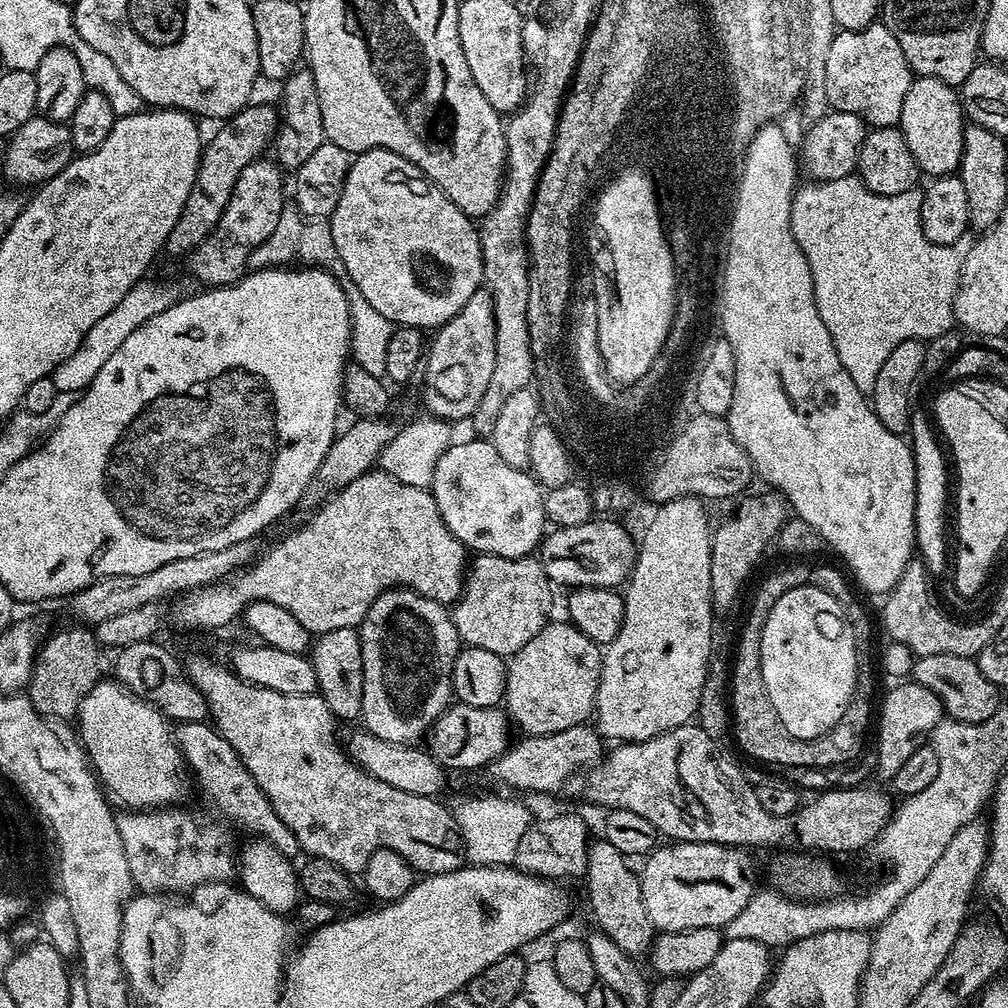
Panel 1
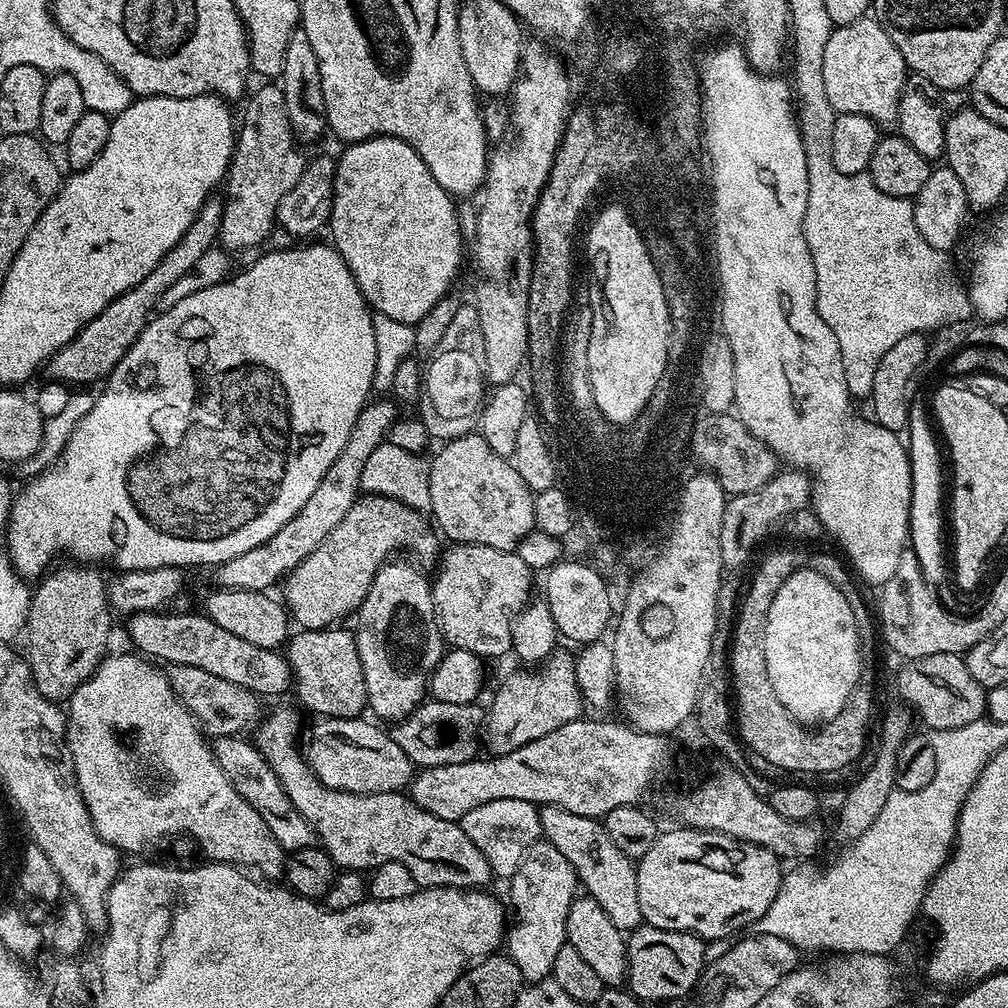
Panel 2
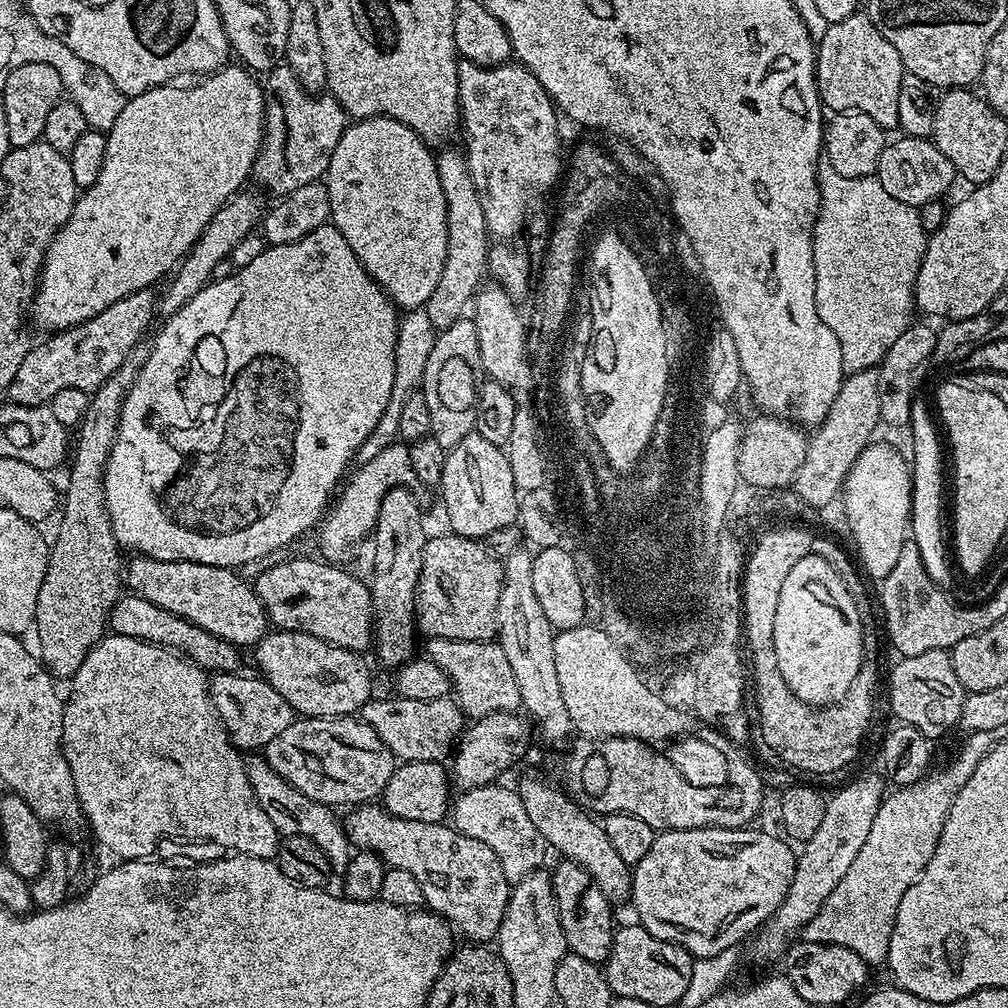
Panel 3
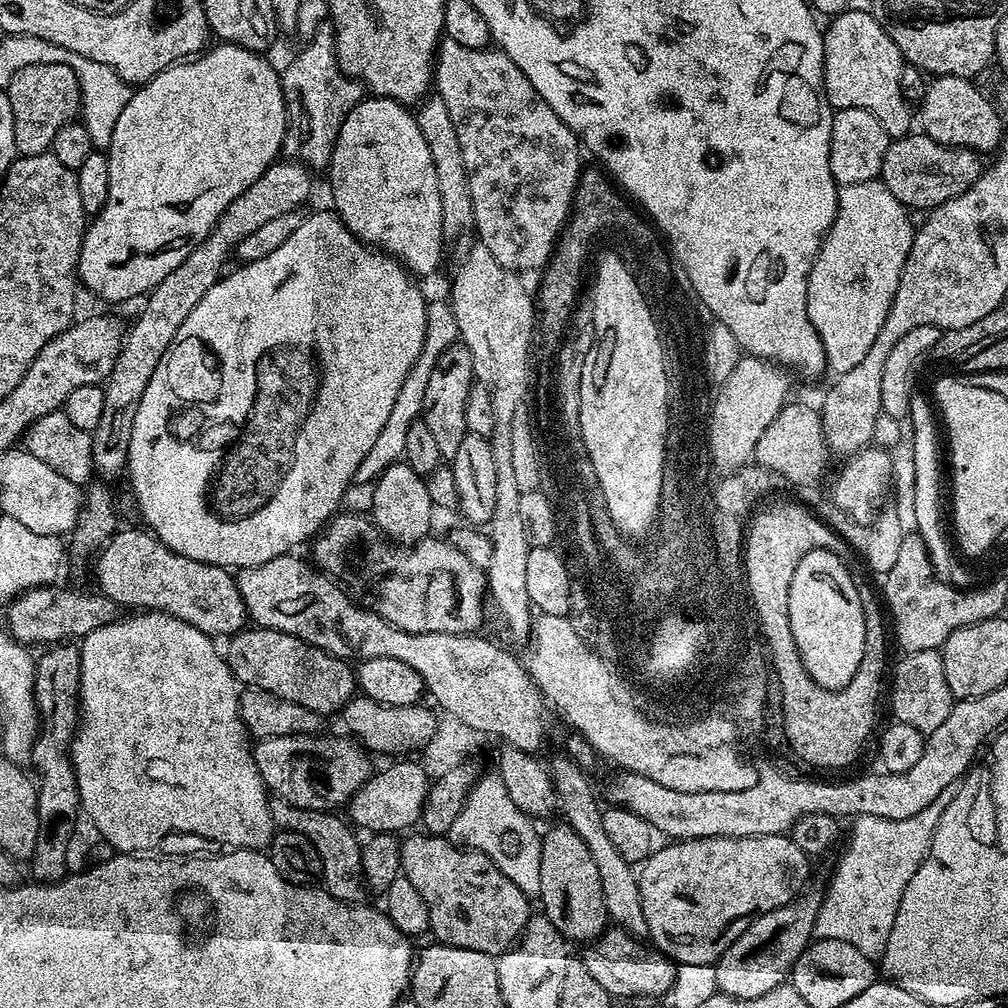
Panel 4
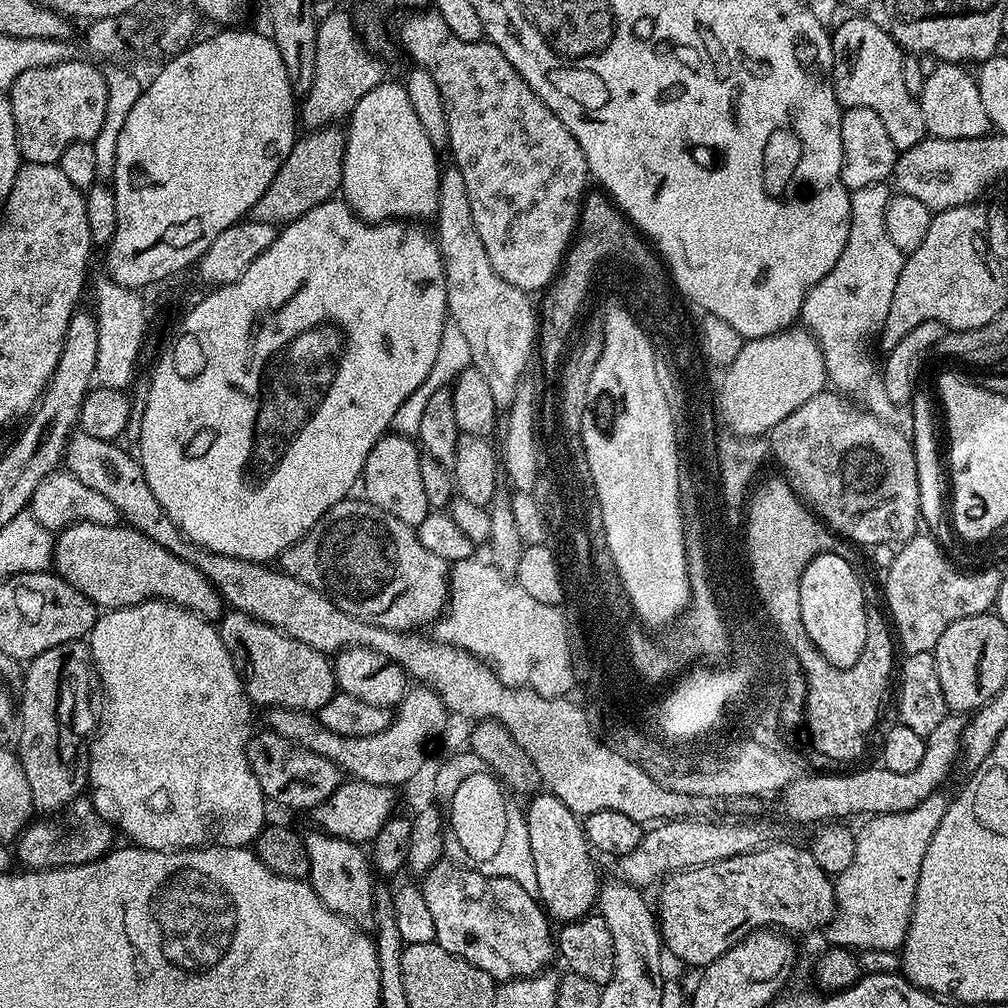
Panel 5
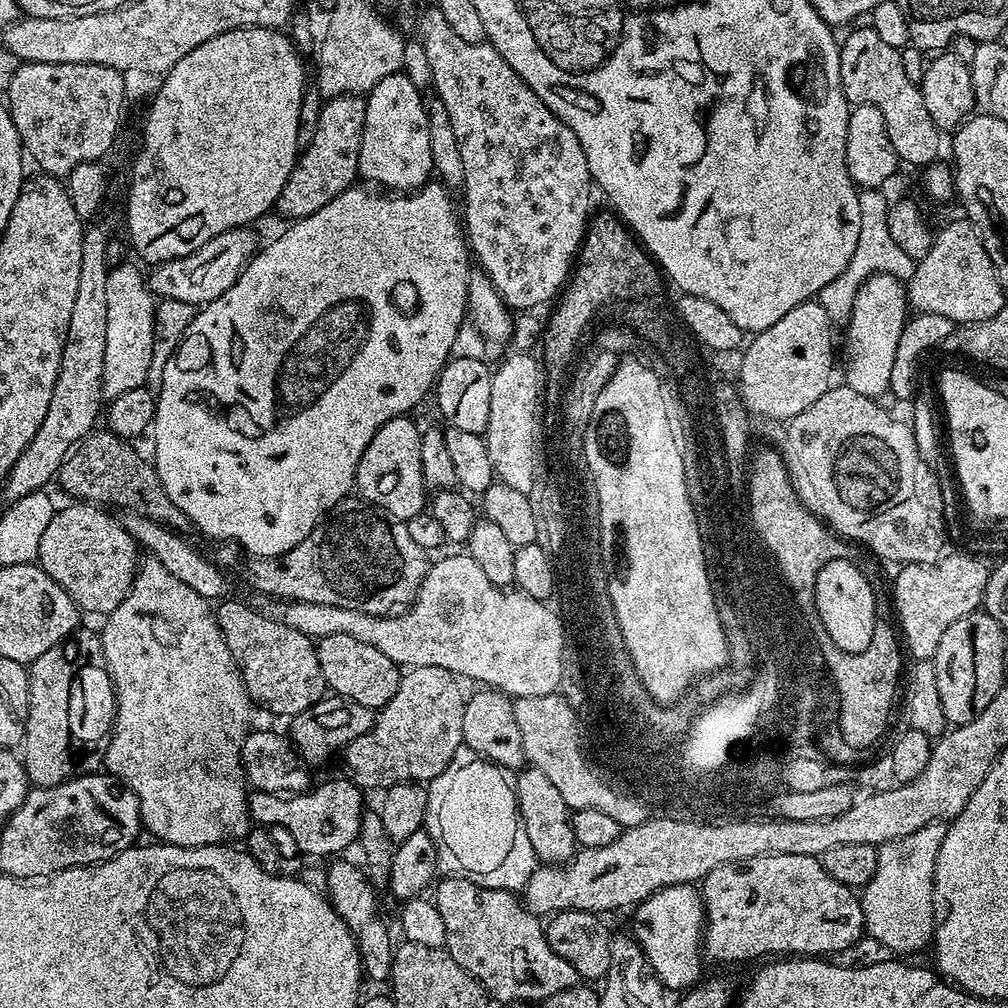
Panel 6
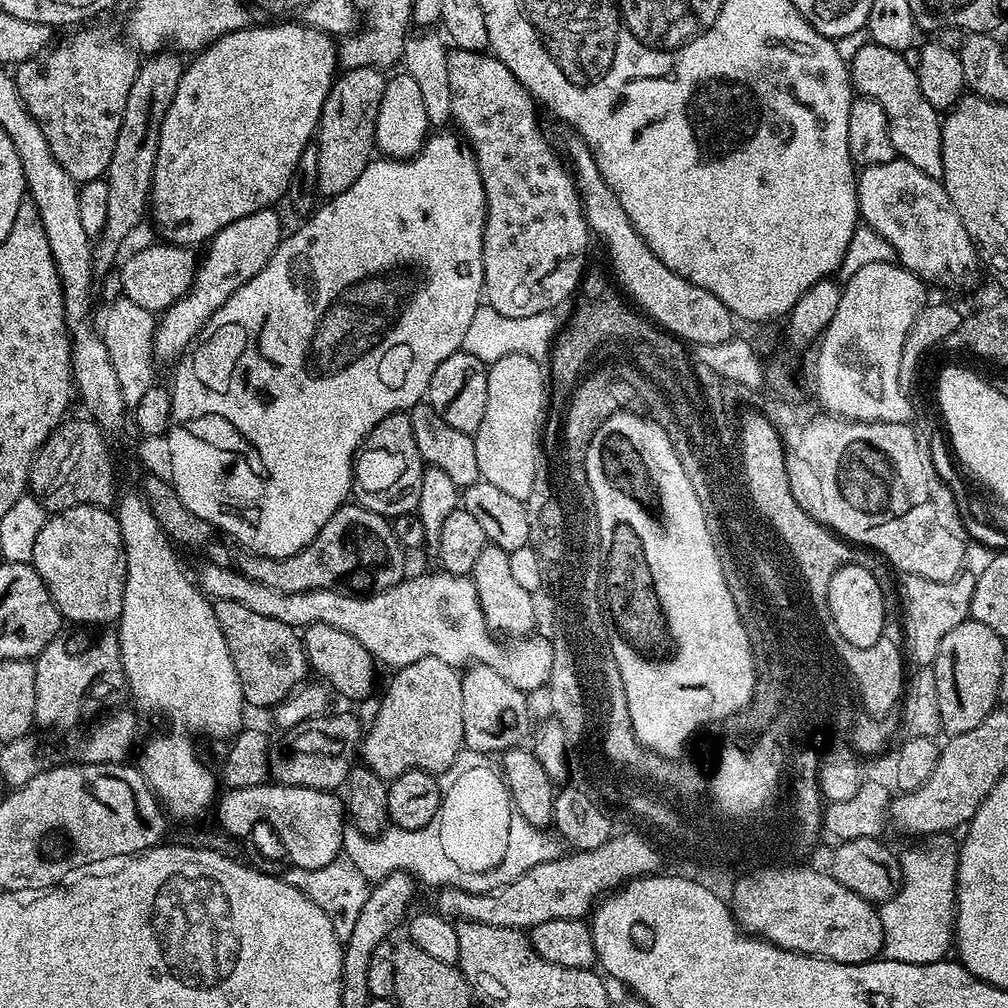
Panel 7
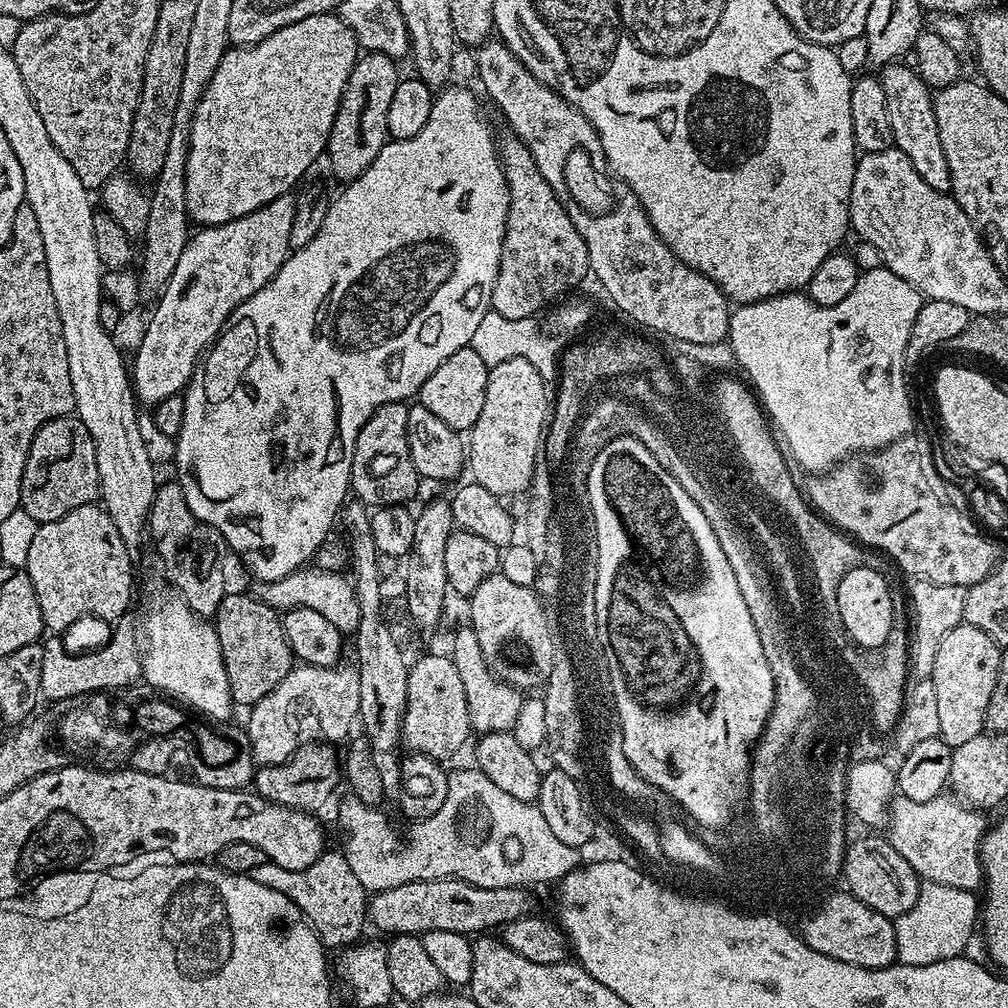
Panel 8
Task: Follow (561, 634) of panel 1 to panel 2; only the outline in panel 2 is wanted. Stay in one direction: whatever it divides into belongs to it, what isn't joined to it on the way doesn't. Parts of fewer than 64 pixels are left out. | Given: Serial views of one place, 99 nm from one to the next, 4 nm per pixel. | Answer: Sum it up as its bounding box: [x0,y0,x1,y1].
[482,651,586,757]

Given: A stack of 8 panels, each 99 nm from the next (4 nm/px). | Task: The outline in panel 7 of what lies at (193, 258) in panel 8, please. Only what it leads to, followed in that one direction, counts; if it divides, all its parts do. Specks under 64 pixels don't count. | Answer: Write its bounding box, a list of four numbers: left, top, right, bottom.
[153,207,282,362]

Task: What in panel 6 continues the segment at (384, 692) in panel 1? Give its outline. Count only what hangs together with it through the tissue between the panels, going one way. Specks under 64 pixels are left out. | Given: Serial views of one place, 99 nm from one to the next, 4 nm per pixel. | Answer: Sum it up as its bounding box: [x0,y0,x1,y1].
[355,415,426,522]

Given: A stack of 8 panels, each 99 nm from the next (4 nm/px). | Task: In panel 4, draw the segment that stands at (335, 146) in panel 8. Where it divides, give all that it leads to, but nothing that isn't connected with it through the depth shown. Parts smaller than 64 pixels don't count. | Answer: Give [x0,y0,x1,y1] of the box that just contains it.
[92,158,312,476]

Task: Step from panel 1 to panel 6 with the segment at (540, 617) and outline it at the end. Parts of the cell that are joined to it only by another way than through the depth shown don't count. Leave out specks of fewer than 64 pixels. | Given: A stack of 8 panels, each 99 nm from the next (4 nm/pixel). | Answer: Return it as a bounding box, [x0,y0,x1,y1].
[214,498,430,616]

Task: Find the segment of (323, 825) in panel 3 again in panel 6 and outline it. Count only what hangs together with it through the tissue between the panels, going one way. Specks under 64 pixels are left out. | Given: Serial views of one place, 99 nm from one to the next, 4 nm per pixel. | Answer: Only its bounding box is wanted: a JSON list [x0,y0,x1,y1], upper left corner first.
[326,858,394,981]

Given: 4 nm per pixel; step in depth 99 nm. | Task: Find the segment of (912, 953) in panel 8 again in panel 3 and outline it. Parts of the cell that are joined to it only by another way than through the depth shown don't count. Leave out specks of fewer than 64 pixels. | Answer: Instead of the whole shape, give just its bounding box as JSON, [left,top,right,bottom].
[802,732,994,966]

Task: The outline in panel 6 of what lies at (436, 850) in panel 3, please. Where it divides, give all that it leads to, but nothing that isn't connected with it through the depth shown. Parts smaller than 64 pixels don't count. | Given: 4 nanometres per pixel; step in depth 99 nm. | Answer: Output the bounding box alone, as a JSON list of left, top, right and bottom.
[434,875,581,1004]

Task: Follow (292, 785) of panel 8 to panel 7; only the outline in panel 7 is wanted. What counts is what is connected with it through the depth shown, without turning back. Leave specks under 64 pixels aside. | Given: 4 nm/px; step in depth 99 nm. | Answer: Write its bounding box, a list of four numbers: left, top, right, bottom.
[270,712,362,790]

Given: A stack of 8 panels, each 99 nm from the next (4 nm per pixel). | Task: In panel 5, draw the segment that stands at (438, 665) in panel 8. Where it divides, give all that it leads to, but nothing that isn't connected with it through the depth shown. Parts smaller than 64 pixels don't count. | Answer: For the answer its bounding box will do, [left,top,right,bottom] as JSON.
[266,686,450,786]

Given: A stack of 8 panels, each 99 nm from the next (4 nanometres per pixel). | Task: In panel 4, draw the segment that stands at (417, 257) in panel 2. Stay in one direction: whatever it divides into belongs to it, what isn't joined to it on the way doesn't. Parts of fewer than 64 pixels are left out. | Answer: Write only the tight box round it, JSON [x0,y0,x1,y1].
[326,95,446,278]

